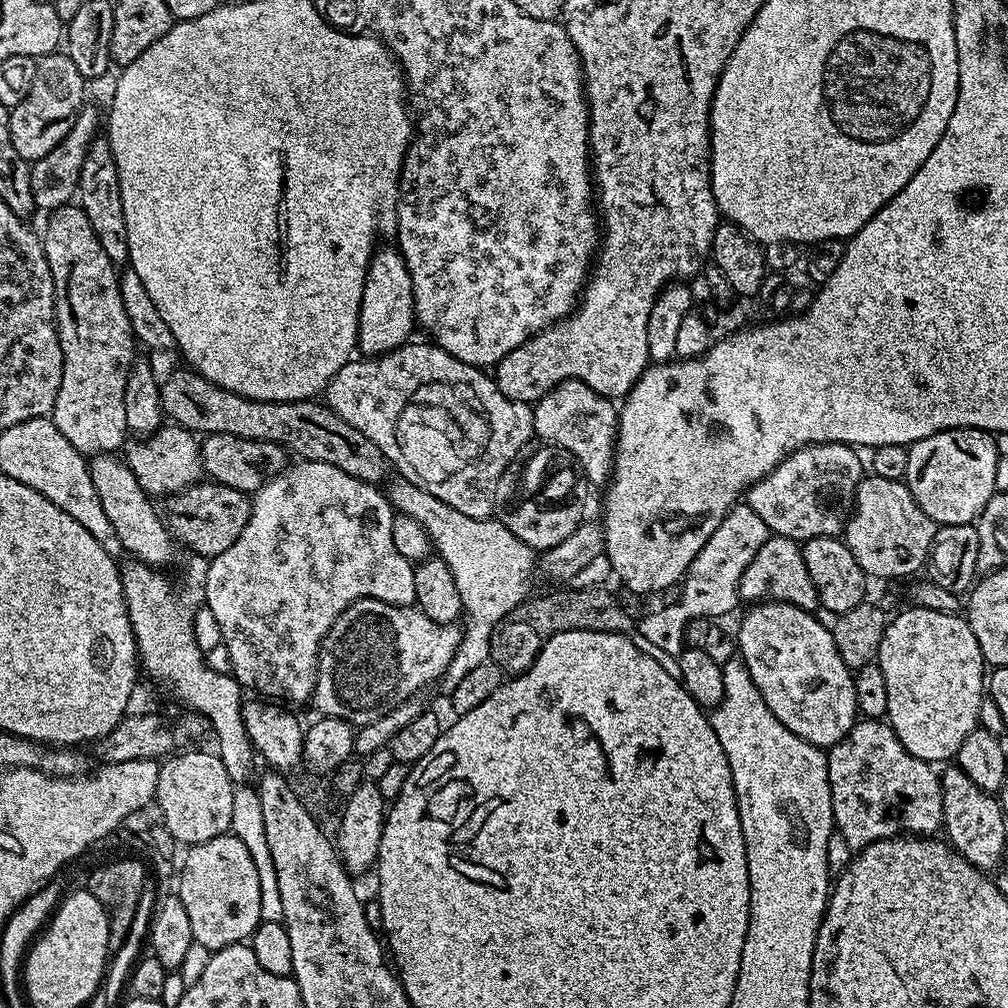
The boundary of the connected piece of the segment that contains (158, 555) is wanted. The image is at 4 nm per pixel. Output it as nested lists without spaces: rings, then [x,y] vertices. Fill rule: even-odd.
[[[101,454],[88,460],[88,469],[90,482],[94,482],[94,490],[98,490],[98,502],[102,502],[102,511],[106,513],[106,518],[110,518],[110,526],[114,526],[114,534],[118,534],[125,553],[141,564],[164,566],[160,564],[170,563],[174,537],[161,513],[160,516],[156,513],[152,505],[155,503],[148,493],[142,486],[138,486],[138,478],[134,478],[127,463],[119,455]]]

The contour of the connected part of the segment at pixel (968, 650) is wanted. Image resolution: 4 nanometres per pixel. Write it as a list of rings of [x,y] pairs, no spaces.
[[[908,606],[905,612],[898,613],[893,620],[891,617],[885,623],[882,646],[875,663],[879,664],[886,677],[886,723],[894,730],[898,742],[902,742],[914,758],[929,762],[951,761],[962,742],[966,742],[966,734],[977,728],[980,703],[986,698],[984,655],[967,619],[960,614]]]

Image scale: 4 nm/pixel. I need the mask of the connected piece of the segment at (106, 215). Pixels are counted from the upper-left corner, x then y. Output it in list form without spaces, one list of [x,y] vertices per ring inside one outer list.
[[[93,139],[90,150],[86,154],[86,162],[82,162],[78,203],[86,218],[90,218],[90,226],[94,226],[94,234],[98,234],[98,242],[102,242],[102,250],[106,250],[106,258],[110,258],[110,262],[117,266],[127,265],[128,239],[126,218],[122,210],[122,190],[118,182],[118,166],[114,162],[114,154],[110,150],[107,139]]]

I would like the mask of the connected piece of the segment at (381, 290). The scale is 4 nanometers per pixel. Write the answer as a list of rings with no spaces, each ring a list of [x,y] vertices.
[[[377,247],[372,253],[372,261],[368,264],[366,282],[362,290],[356,339],[359,351],[368,358],[380,356],[384,352],[393,352],[411,337],[408,335],[417,324],[414,290],[408,263],[395,247]]]

